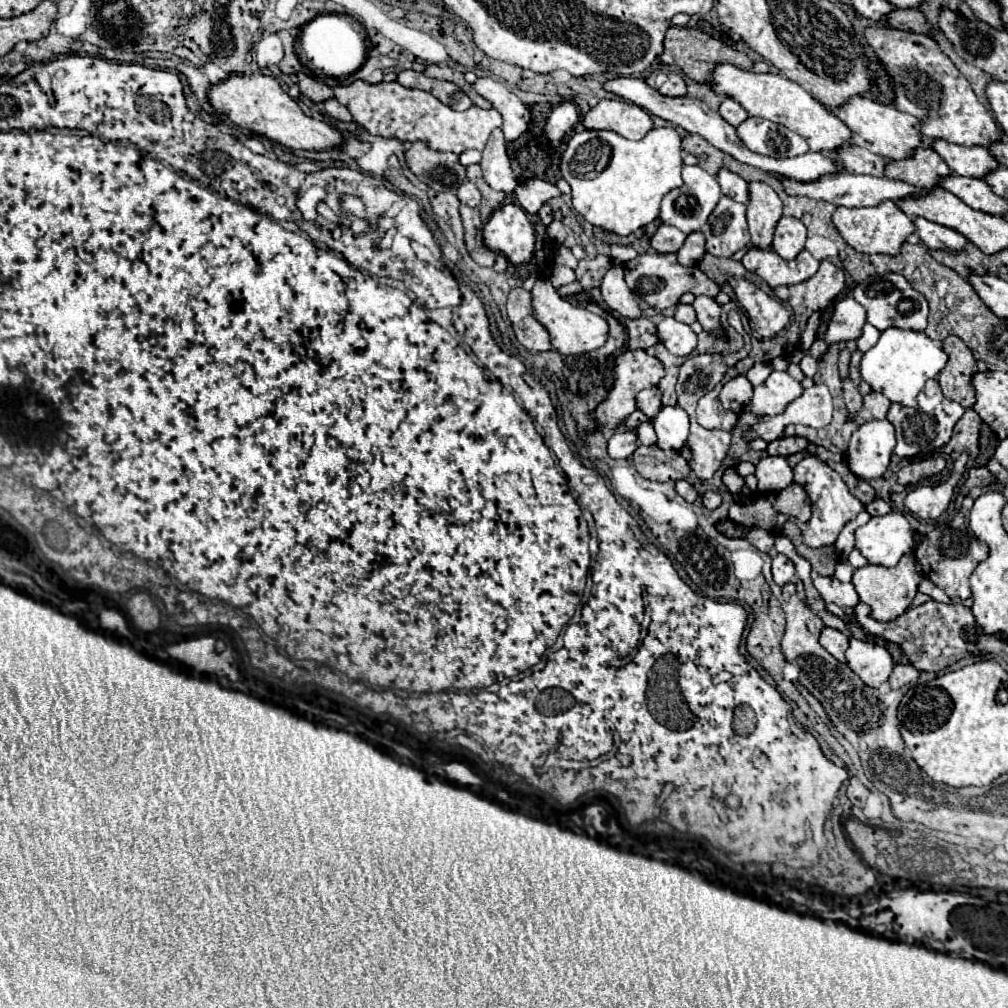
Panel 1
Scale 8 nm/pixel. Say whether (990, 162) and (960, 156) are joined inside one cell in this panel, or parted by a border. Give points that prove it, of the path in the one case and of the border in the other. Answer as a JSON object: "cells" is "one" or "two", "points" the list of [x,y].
{"cells":"one","points":[[970,155]]}

